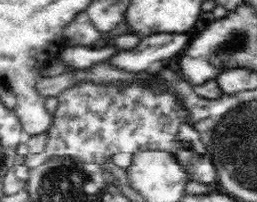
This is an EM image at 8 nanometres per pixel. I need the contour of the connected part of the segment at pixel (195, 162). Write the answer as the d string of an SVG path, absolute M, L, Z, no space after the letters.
M79 82L76 86L63 91L57 98L59 105L47 127L47 143L44 151L49 155L68 155L78 162L103 164L116 153L137 153L151 149L170 151L183 164L191 182L211 184L217 182L217 172L213 158L199 137L199 132L187 122L188 112L182 109L172 93L154 93L141 86L127 86L122 89L115 85L95 85Z

